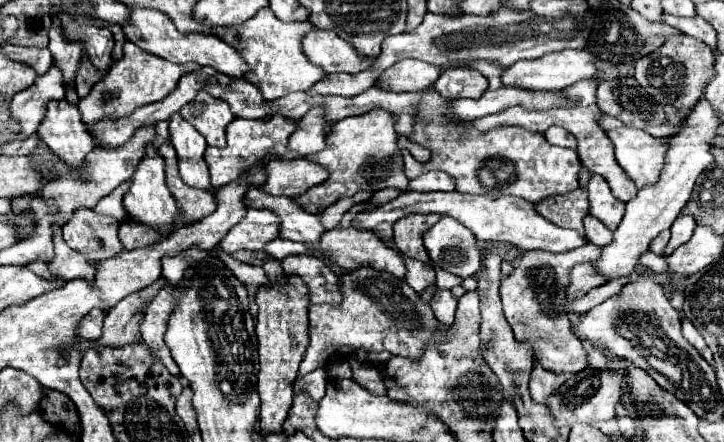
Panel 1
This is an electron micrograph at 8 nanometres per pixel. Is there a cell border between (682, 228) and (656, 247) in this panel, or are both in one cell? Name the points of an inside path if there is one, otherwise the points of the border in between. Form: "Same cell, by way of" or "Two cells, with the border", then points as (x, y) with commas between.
Two cells, with the border (664, 256), (664, 249), (667, 247), (667, 244), (670, 240), (670, 229)

